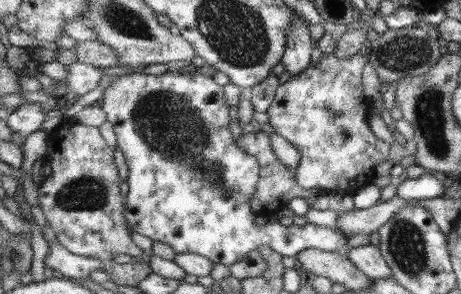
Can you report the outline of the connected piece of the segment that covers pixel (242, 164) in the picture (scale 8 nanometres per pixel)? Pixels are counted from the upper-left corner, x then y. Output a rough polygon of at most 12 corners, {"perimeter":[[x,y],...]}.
{"perimeter":[[131,73],[101,108],[131,231],[227,268],[335,228],[253,225],[261,167],[223,86]]}

